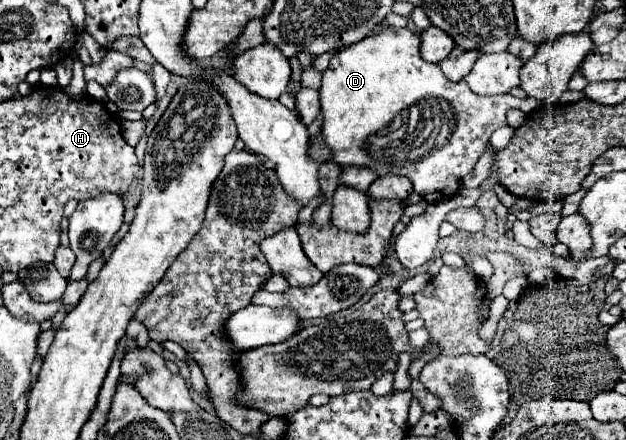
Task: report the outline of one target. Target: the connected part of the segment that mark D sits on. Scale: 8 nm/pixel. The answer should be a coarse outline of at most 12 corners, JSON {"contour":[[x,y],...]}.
{"contour":[[383,29],[337,51],[321,137],[339,165],[457,193],[505,113]]}

